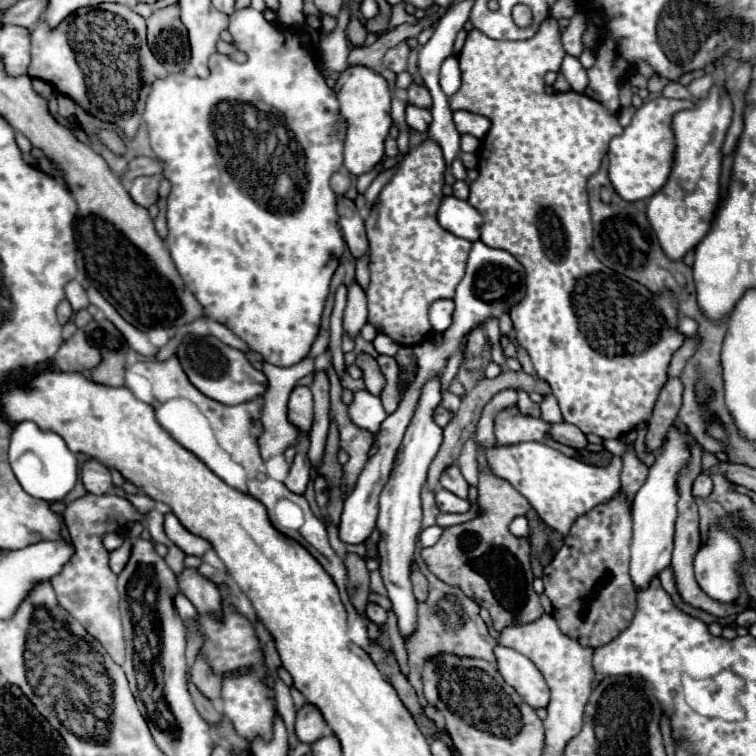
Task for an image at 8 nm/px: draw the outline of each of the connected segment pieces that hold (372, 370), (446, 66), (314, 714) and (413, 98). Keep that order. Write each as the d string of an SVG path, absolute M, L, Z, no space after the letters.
M359 353L357 359L355 359L355 365L359 365L359 367L363 369L363 373L365 373L363 379L365 379L367 391L373 393L373 395L379 395L381 389L383 389L383 385L385 385L385 379L383 379L383 375L381 375L381 371L379 371L377 361L375 361L371 355Z
M447 57L441 65L441 73L439 73L439 83L441 89L445 91L445 95L453 95L459 85L461 85L461 71L459 71L459 63L455 57Z
M305 703L297 711L295 733L297 733L299 741L303 741L303 743L315 743L319 737L325 735L325 727L327 727L327 723L325 723L321 711L315 705Z
M411 83L411 87L407 89L407 95L409 95L409 103L411 105L421 107L421 109L429 109L431 107L431 93L427 93L425 87Z

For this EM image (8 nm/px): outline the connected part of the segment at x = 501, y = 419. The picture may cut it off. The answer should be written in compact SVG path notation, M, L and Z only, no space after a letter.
M501 411L495 417L495 437L499 445L517 445L523 441L543 441L549 431L549 423L543 419L533 419L527 415L509 415Z

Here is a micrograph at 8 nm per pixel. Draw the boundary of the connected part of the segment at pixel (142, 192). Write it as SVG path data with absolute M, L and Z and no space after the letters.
M151 175L151 177L137 177L131 187L129 187L129 195L131 199L141 205L141 207L149 207L153 203L157 203L157 191L159 191L159 175Z

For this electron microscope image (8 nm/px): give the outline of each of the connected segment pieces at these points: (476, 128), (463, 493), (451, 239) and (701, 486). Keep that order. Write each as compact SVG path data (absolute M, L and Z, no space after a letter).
M455 111L453 121L455 121L459 133L471 133L477 139L483 139L491 127L491 121L487 117L481 117L481 115L475 115L469 111Z
M451 465L451 467L447 467L447 469L443 471L443 475L439 477L439 485L441 485L443 489L455 493L457 497L467 499L467 489L469 489L469 485L467 485L467 481L461 477L457 465Z
M425 139L413 147L395 169L395 175L379 193L377 205L373 205L365 221L371 257L367 303L369 323L395 343L411 347L429 339L433 333L427 317L429 305L455 295L455 287L465 273L471 243L451 235L437 223L435 213L443 199L441 189L445 184L446 163L435 141Z
M701 473L693 483L693 495L695 497L707 497L713 491L713 481L707 473Z

